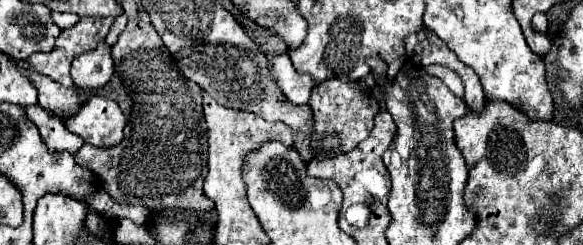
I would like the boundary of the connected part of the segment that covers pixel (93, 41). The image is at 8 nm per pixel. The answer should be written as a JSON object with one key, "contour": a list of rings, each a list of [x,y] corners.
{"contour":[[[83,17],[71,29],[61,31],[55,49],[49,53],[33,53],[27,63],[29,69],[61,83],[63,87],[75,87],[71,79],[71,61],[85,51],[93,51],[103,41],[113,25],[113,17]]]}

